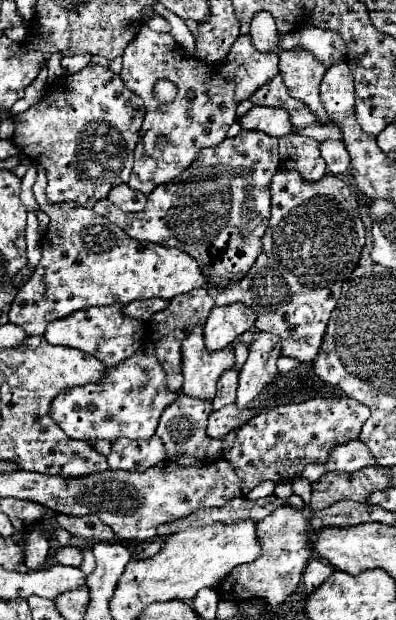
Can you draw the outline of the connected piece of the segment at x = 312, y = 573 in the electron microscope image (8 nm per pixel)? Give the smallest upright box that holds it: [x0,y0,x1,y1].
[303,560,335,594]

